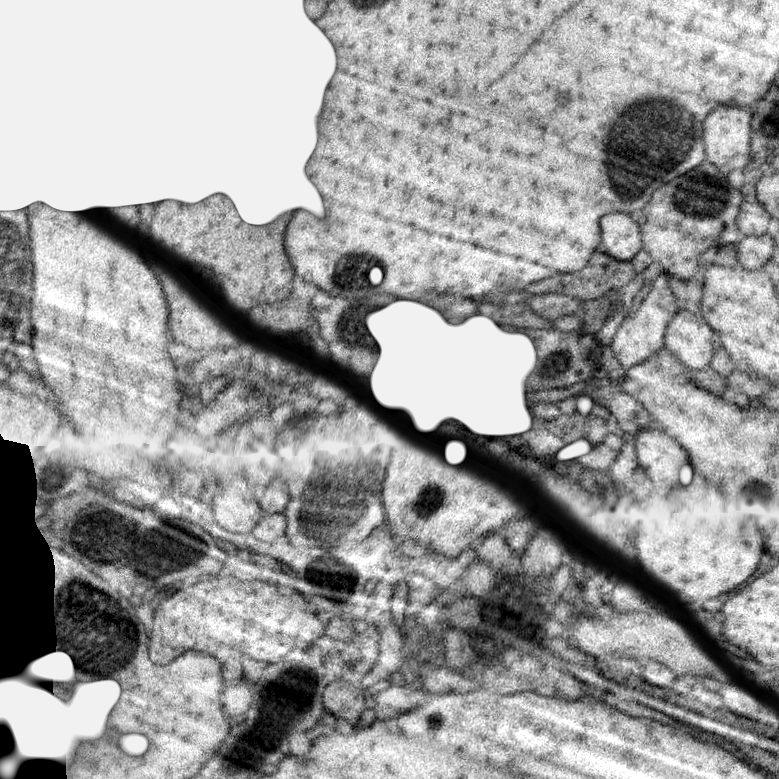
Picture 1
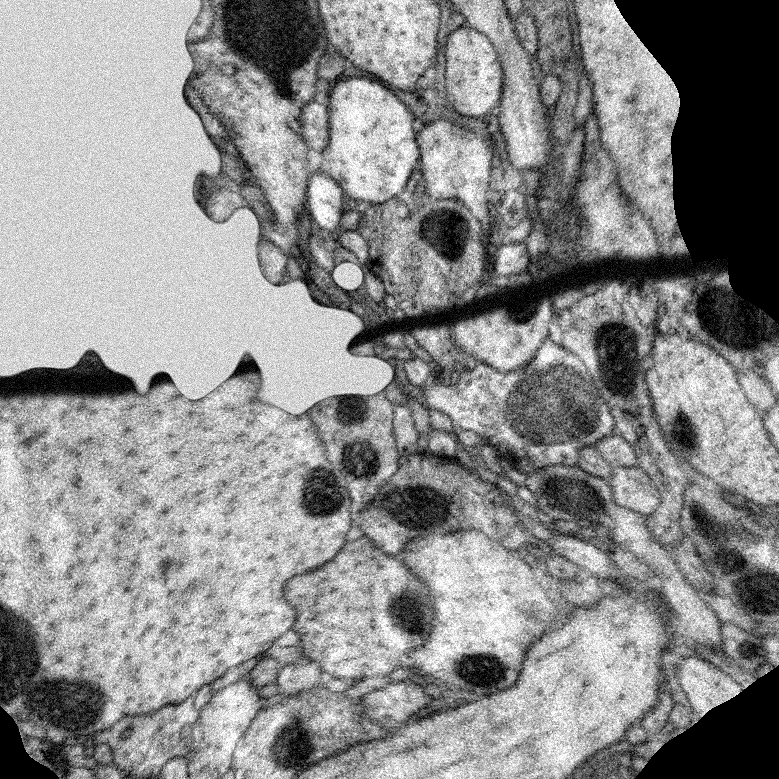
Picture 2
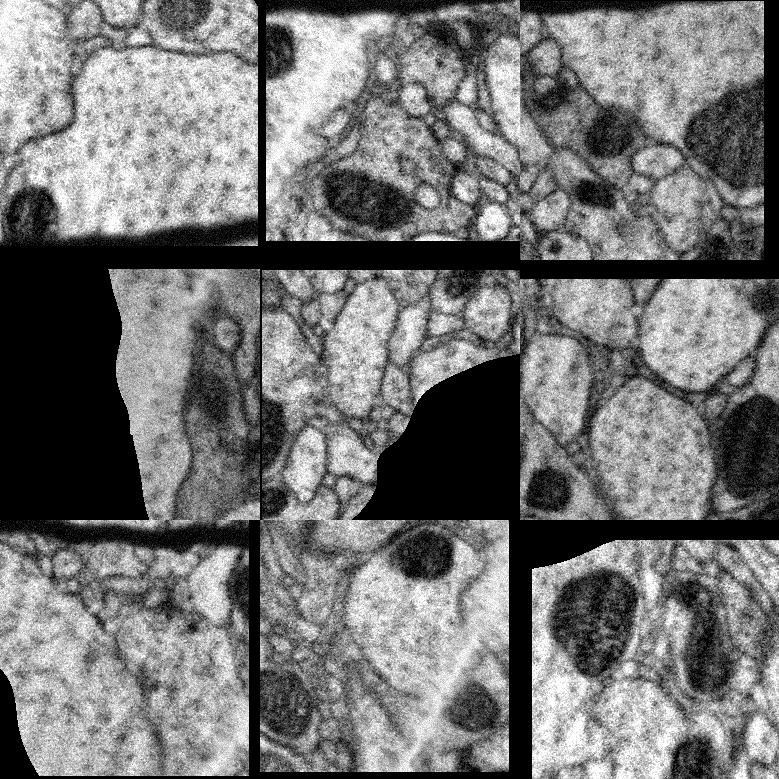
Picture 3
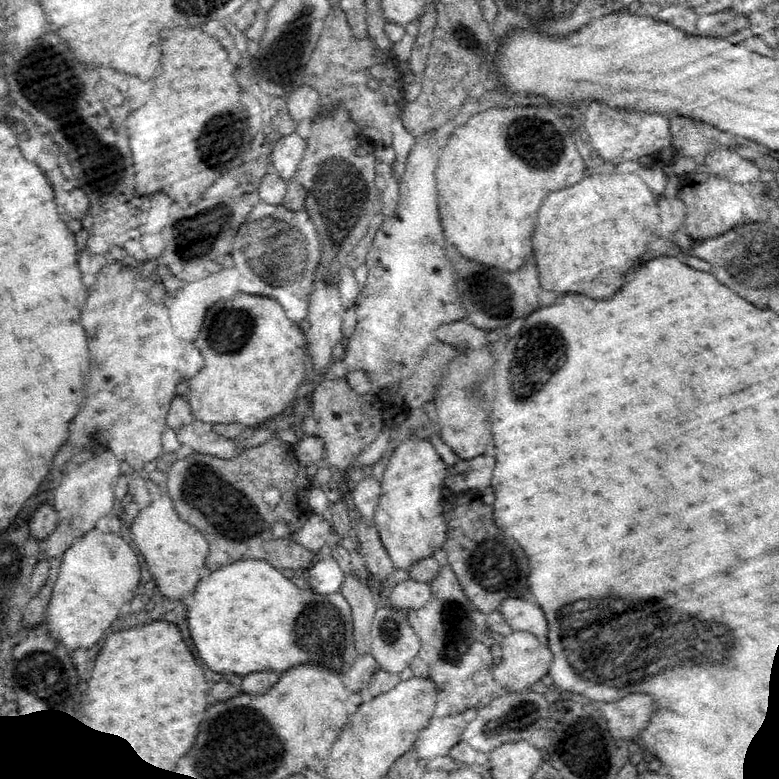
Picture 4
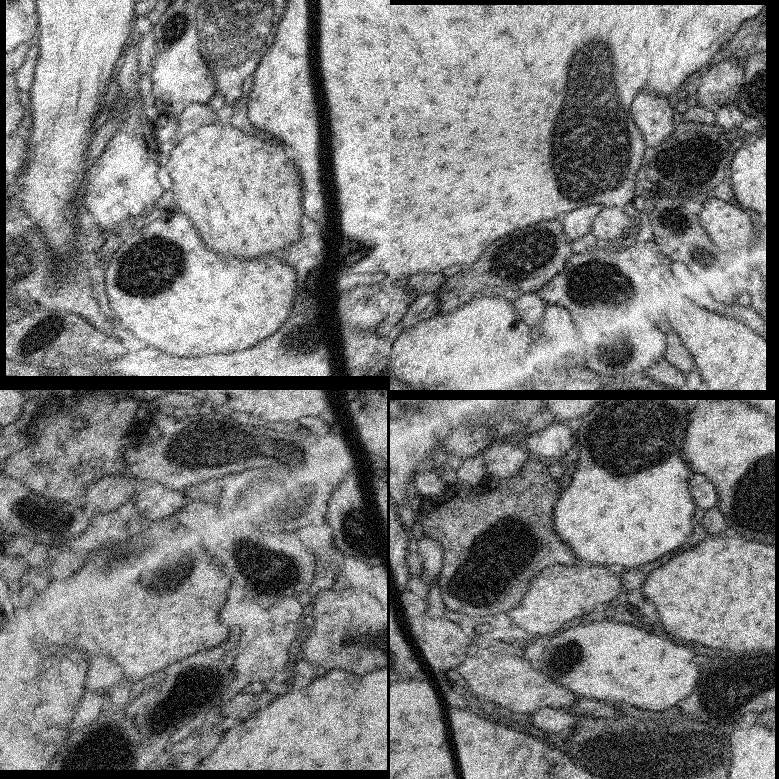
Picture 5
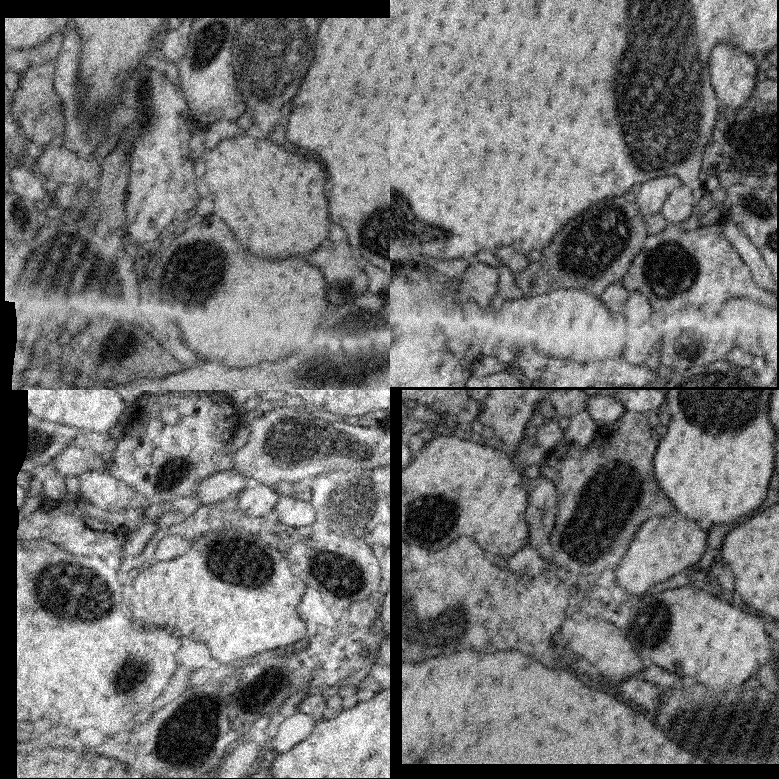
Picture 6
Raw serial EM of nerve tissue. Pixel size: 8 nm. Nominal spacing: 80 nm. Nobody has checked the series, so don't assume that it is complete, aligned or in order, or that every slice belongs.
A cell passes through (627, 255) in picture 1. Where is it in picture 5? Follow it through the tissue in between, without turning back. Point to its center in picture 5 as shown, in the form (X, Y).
(577, 223)

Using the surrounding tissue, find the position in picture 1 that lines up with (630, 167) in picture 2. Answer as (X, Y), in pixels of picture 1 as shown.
(535, 704)

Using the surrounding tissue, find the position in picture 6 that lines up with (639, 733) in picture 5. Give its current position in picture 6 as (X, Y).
(710, 708)

